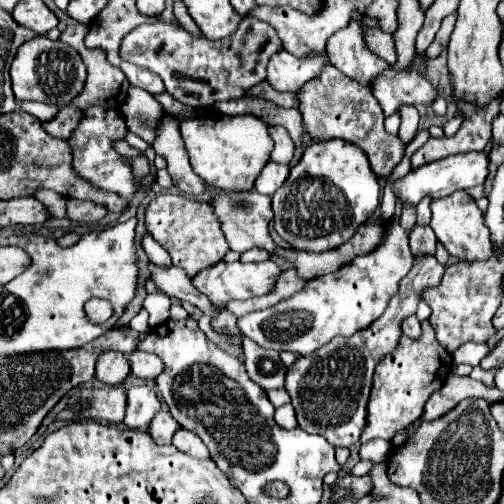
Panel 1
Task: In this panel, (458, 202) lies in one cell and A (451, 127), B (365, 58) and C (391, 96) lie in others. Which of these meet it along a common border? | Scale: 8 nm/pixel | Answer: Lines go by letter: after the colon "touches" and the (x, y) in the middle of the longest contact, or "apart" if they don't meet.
A: apart
B: apart
C: apart

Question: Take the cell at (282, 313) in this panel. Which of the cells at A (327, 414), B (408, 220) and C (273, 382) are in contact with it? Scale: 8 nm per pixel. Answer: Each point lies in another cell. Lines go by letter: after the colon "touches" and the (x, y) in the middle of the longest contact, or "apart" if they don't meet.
A: touches (367, 325)
B: touches (400, 218)
C: touches (260, 346)

